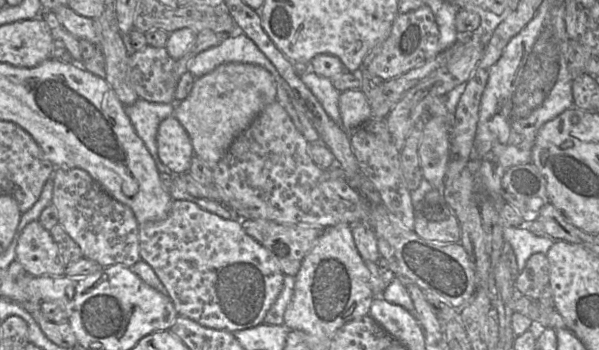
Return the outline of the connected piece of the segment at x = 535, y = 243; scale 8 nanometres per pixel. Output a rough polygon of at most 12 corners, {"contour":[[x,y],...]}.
{"contour":[[503,223],[519,272],[534,253],[546,254],[555,240]]}

